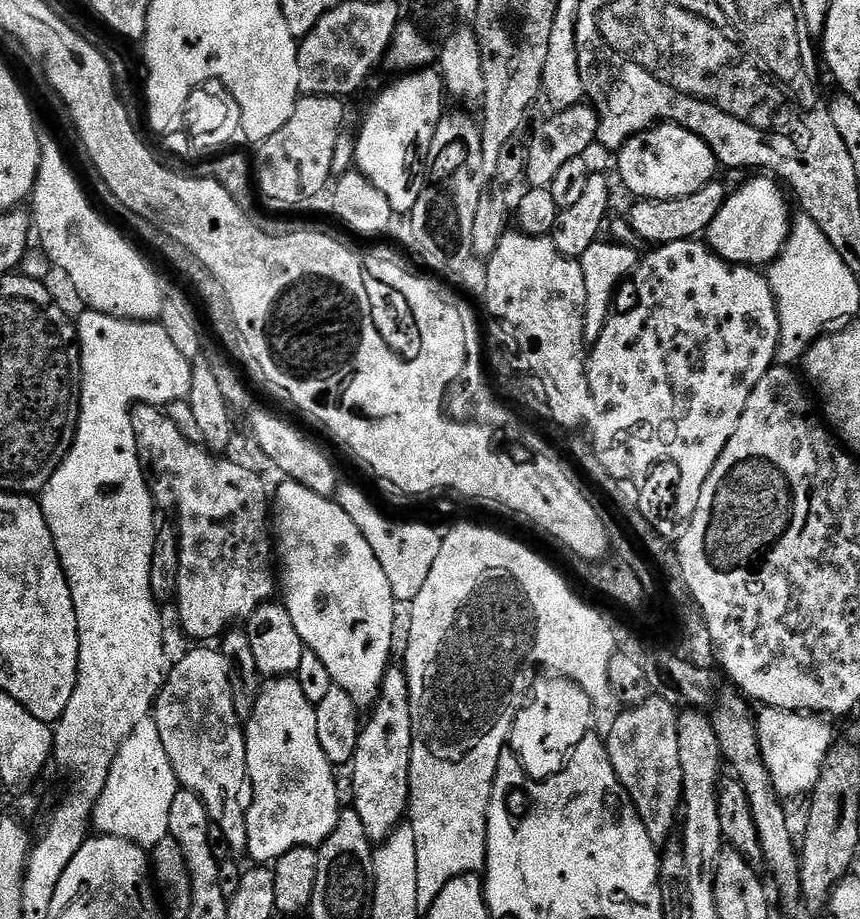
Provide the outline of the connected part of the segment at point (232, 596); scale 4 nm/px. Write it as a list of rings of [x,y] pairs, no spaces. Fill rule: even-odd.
[[[137,404],[133,407],[130,415],[132,417],[132,429],[136,439],[136,449],[140,455],[140,465],[147,473],[147,482],[152,489],[152,495],[161,505],[172,504],[176,507],[175,527],[178,529],[180,537],[180,561],[178,562],[178,574],[176,575],[176,590],[174,593],[174,605],[180,611],[180,624],[184,627],[184,632],[188,636],[193,636],[196,642],[212,642],[223,637],[229,628],[237,622],[247,621],[248,615],[256,609],[259,604],[269,603],[273,599],[272,591],[277,591],[278,584],[274,579],[274,540],[270,535],[270,488],[264,485],[264,480],[256,472],[251,472],[248,468],[243,468],[240,464],[235,464],[228,458],[217,458],[209,454],[199,443],[191,444],[184,437],[184,432],[167,416],[167,411],[161,410],[155,404]]]

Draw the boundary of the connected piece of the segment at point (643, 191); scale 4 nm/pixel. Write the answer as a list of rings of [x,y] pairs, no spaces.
[[[661,122],[632,136],[618,149],[620,180],[642,200],[677,200],[713,183],[718,169],[716,155],[698,134],[680,124]]]

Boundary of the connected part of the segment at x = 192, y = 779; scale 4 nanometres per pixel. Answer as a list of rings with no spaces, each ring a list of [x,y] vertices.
[[[196,646],[173,668],[171,665],[164,687],[154,701],[154,719],[177,785],[198,796],[215,831],[217,828],[224,835],[234,851],[243,853],[248,846],[246,822],[252,785],[248,782],[244,728],[232,701],[228,660],[219,650]]]

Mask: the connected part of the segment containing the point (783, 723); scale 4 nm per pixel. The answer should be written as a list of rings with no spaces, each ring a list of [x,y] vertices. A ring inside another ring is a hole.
[[[764,706],[759,711],[755,717],[756,739],[760,742],[760,753],[776,792],[781,798],[811,793],[822,774],[826,754],[834,743],[829,721],[816,714],[787,712],[781,708]]]

